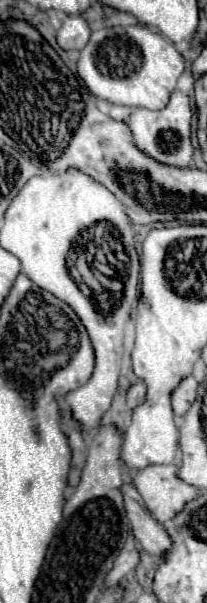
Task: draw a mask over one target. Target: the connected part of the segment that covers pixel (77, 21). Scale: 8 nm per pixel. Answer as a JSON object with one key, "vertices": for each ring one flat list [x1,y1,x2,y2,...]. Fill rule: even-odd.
{"vertices":[[67,16,61,28,57,30,57,44,63,50,78,50,78,45,90,45,93,38,89,38,91,30,83,16]]}

